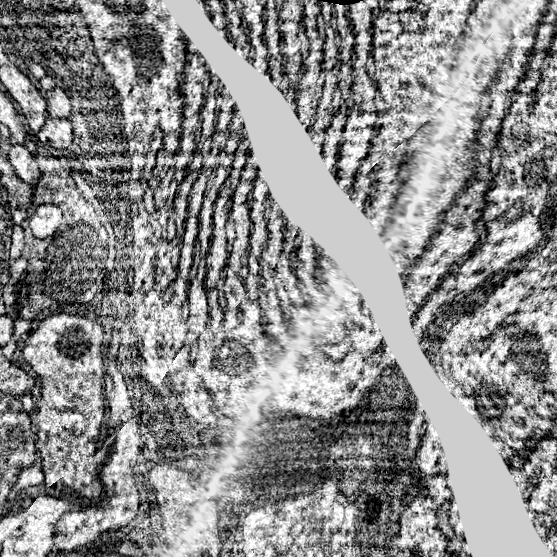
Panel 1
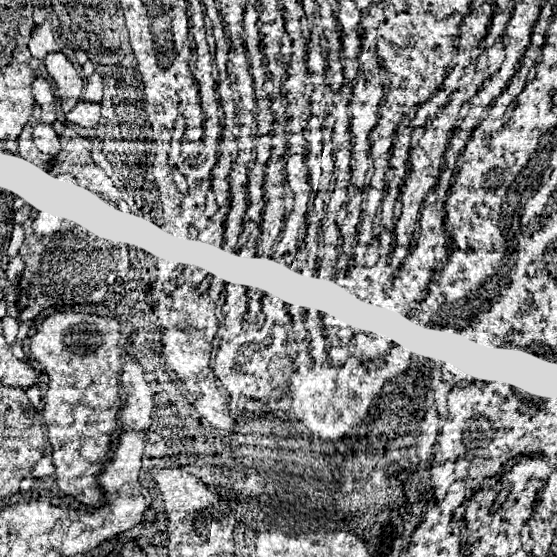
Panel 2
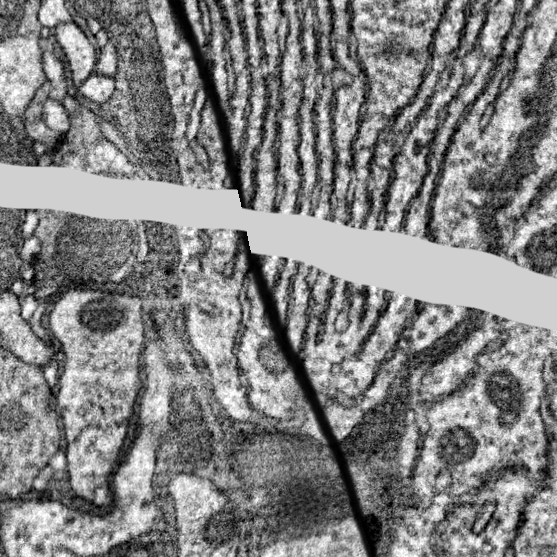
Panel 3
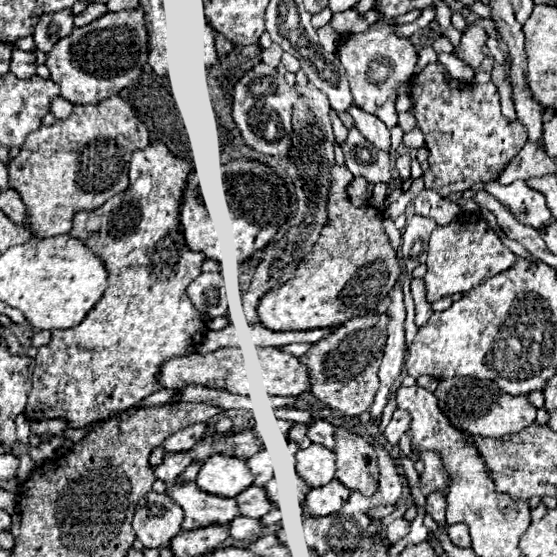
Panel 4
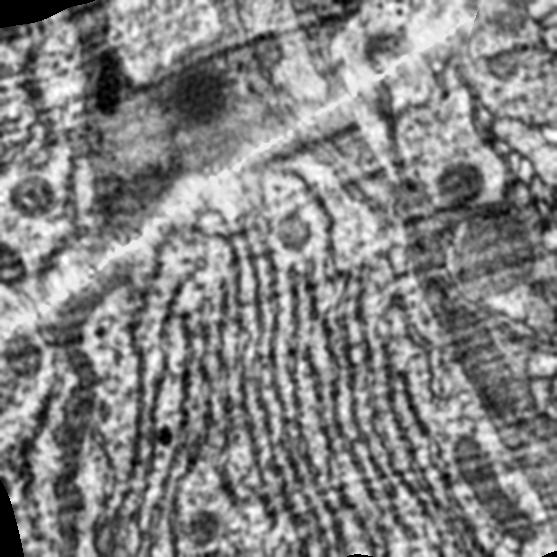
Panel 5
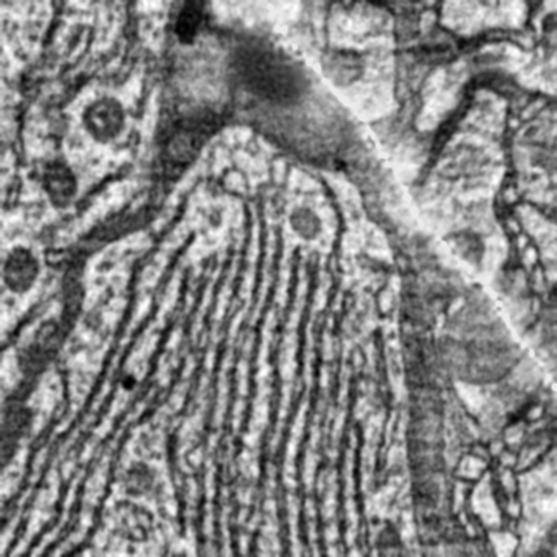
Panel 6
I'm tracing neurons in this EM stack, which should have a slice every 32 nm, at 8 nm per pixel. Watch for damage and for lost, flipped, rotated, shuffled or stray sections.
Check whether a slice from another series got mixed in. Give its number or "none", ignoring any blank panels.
4

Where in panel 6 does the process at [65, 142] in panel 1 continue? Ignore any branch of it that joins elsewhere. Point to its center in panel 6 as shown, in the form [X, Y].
[471, 467]

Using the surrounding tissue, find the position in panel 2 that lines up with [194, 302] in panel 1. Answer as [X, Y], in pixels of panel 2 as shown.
[231, 291]

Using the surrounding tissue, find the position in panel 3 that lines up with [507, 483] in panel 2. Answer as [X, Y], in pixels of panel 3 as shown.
[490, 502]

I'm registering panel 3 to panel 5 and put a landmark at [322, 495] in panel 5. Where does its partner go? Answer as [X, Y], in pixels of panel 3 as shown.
[301, 10]

